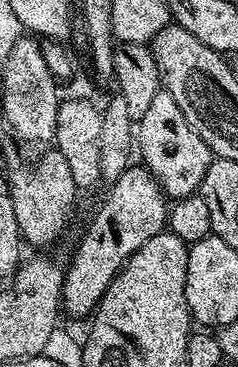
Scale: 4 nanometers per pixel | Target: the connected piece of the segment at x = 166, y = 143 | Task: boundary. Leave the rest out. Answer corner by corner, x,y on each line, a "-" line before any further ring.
160,90
149,105
145,117
137,121
137,151
143,154
142,166
153,173
168,200
184,199
196,194
203,184
207,167
213,158
209,145
201,141
197,129
185,121
185,113
168,91

